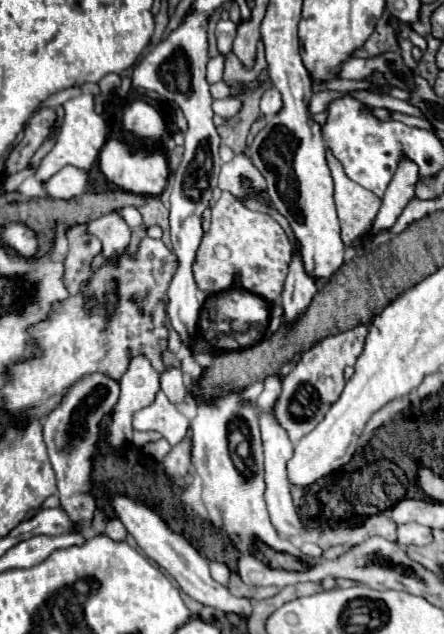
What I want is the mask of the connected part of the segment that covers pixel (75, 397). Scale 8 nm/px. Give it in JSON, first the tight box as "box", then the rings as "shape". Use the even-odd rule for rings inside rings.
{"box":[44,372,118,532],"shape":[[[94,372],[82,376],[72,388],[64,394],[62,402],[44,418],[44,442],[48,448],[50,462],[54,466],[58,478],[58,492],[60,502],[68,518],[72,520],[74,532],[84,532],[92,526],[92,516],[96,510],[96,500],[90,496],[90,470],[92,470],[92,454],[96,450],[98,434],[100,434],[100,420],[110,412],[110,408],[118,400],[118,382],[106,374]]]}

